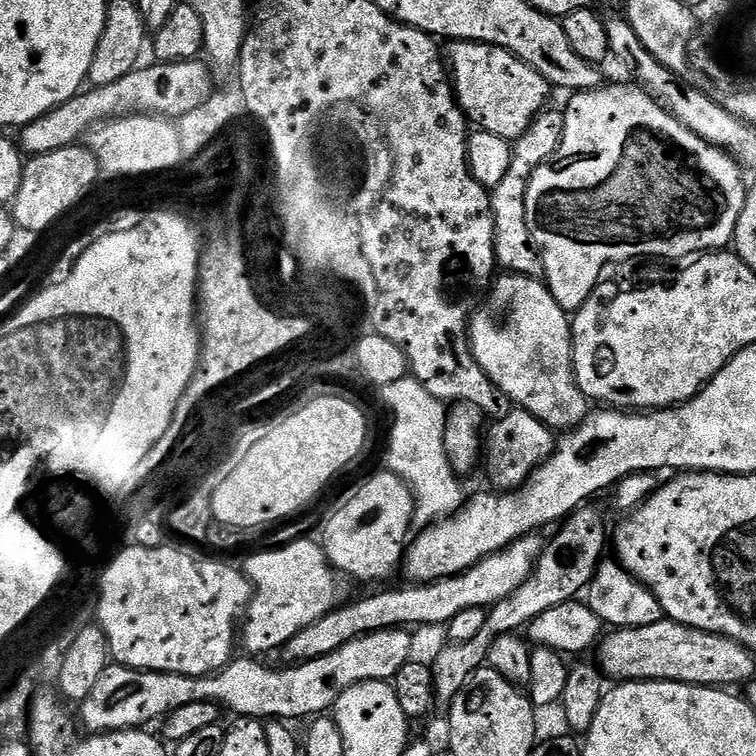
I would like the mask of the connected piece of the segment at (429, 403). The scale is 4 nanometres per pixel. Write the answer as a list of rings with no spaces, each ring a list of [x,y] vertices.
[[[415,378],[383,385],[384,400],[392,411],[392,437],[388,440],[387,471],[401,476],[416,498],[414,524],[423,530],[429,525],[456,515],[466,503],[464,488],[448,460],[444,431],[447,428],[445,405]]]

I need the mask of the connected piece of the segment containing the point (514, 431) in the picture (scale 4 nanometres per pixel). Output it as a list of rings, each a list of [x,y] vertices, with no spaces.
[[[521,408],[511,409],[493,424],[486,434],[484,460],[488,462],[488,474],[499,491],[517,491],[555,451],[555,433],[547,424]]]

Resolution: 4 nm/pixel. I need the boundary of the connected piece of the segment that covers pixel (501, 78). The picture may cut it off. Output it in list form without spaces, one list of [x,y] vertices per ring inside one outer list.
[[[462,40],[451,45],[452,49],[447,49],[446,60],[450,65],[450,76],[454,81],[454,87],[456,90],[456,98],[460,101],[460,107],[463,108],[465,115],[473,125],[479,126],[485,132],[493,132],[502,137],[502,139],[509,142],[516,142],[518,139],[530,130],[531,124],[535,122],[536,117],[545,109],[549,107],[548,103],[548,91],[550,91],[550,85],[548,79],[546,79],[538,70],[534,70],[529,66],[525,60],[519,60],[517,56],[512,52],[508,52],[505,48],[497,48],[495,44],[477,44],[474,40]]]

